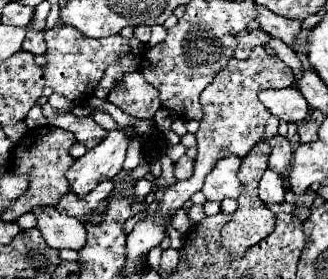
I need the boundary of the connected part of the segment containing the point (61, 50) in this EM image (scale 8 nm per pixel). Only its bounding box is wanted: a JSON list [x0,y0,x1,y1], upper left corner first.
[42,25,130,103]

